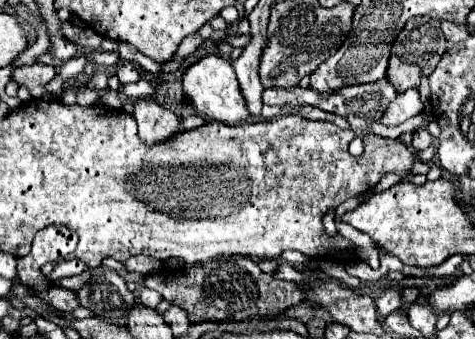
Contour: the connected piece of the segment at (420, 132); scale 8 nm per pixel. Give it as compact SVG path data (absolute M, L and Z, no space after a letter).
M421 127L421 129L415 129L415 131L413 131L413 141L411 141L413 149L423 151L423 149L427 149L431 143L433 143L433 137L429 135L429 131L427 131L425 127Z

